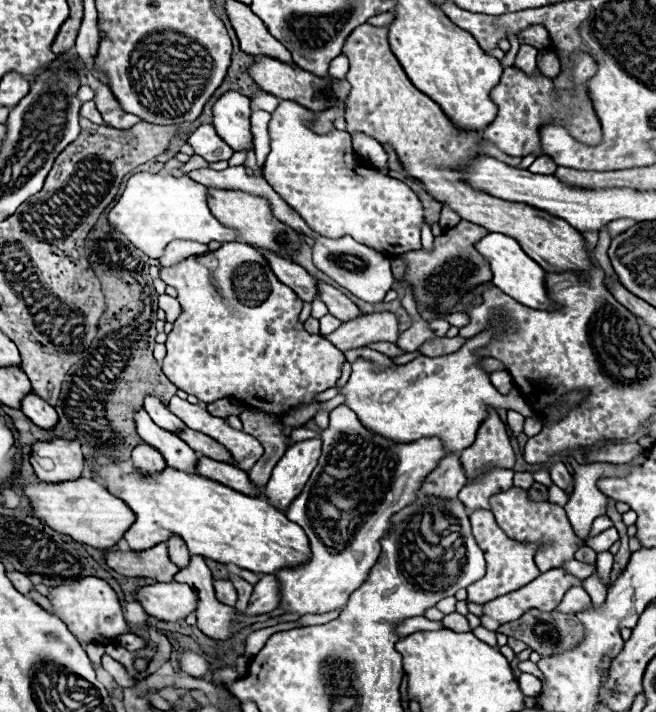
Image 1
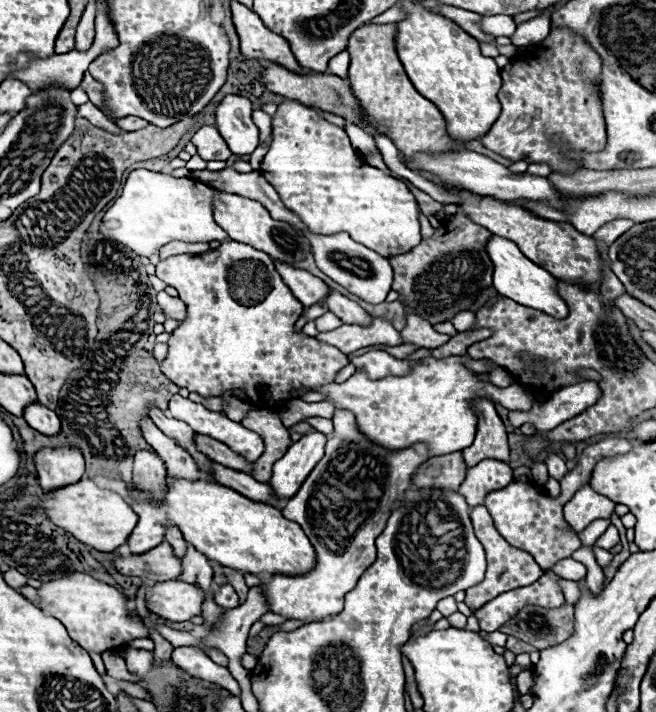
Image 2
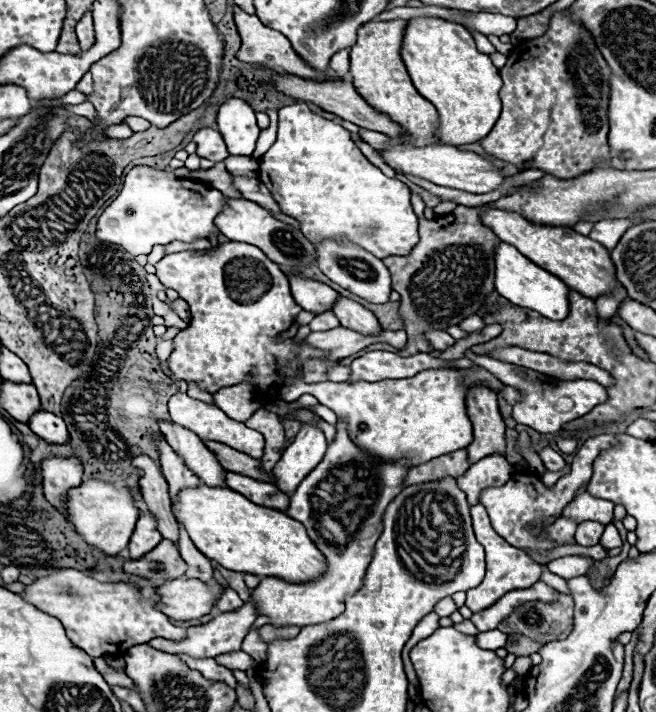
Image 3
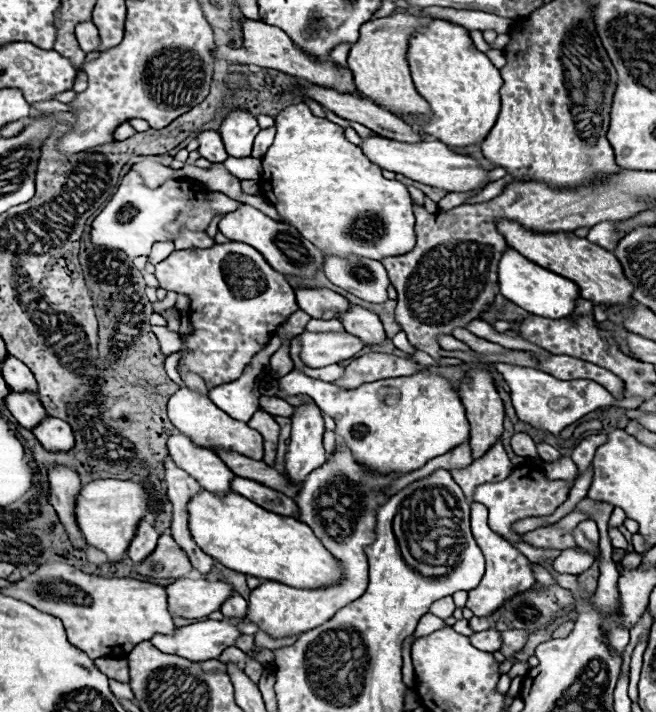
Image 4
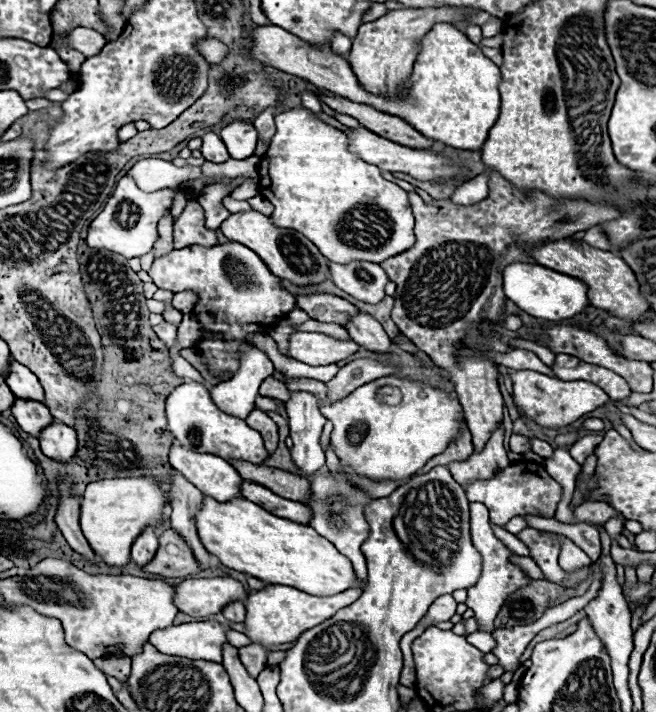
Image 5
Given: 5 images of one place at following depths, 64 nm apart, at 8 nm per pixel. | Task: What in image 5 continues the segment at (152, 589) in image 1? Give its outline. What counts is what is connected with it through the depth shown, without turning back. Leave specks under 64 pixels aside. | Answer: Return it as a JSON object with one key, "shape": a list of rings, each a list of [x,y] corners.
{"shape":[[[188,578],[174,586],[176,608],[198,618],[218,614],[228,602],[246,598],[246,590],[234,578]]]}

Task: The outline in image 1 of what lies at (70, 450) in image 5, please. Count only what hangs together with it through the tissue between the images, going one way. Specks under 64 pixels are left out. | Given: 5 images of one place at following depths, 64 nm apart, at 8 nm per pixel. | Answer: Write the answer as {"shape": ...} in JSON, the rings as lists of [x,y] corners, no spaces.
{"shape":[[[26,394],[26,398],[22,400],[22,412],[40,428],[54,428],[58,422],[58,414],[54,410],[54,406],[50,406],[48,402],[40,400],[38,394]]]}

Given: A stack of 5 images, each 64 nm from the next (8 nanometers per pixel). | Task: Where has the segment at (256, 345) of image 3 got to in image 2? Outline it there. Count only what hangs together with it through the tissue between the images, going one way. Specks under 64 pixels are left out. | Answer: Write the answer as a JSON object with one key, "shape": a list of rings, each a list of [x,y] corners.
{"shape":[[[224,242],[220,244],[220,248],[216,250],[210,250],[210,252],[204,252],[204,256],[198,256],[198,254],[180,254],[180,256],[172,256],[168,260],[162,260],[156,264],[156,276],[160,280],[164,280],[168,286],[174,286],[180,294],[180,300],[188,306],[188,316],[180,322],[180,326],[172,332],[170,340],[168,340],[168,356],[162,360],[162,372],[180,388],[188,388],[188,392],[196,392],[204,398],[212,398],[212,396],[222,396],[224,392],[228,390],[240,390],[248,396],[248,400],[252,404],[256,404],[258,408],[262,406],[264,410],[282,410],[290,400],[294,398],[302,398],[306,392],[312,392],[316,390],[316,386],[324,386],[328,382],[334,382],[336,374],[348,364],[348,356],[346,354],[340,354],[340,350],[328,346],[328,344],[322,344],[320,340],[316,340],[314,336],[306,336],[302,330],[296,330],[296,320],[300,318],[304,306],[294,298],[294,294],[290,292],[290,288],[282,282],[280,274],[276,272],[274,268],[274,262],[268,254],[264,254],[262,250],[254,250],[252,246],[248,244],[242,244],[242,242]]]}

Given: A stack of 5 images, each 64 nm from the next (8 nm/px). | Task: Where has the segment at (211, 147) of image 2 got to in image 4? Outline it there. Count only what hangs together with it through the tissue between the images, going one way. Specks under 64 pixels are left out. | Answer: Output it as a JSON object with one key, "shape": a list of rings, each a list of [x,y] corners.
{"shape":[[[202,130],[198,136],[198,154],[210,162],[224,162],[228,158],[224,150],[224,142],[216,130]]]}

